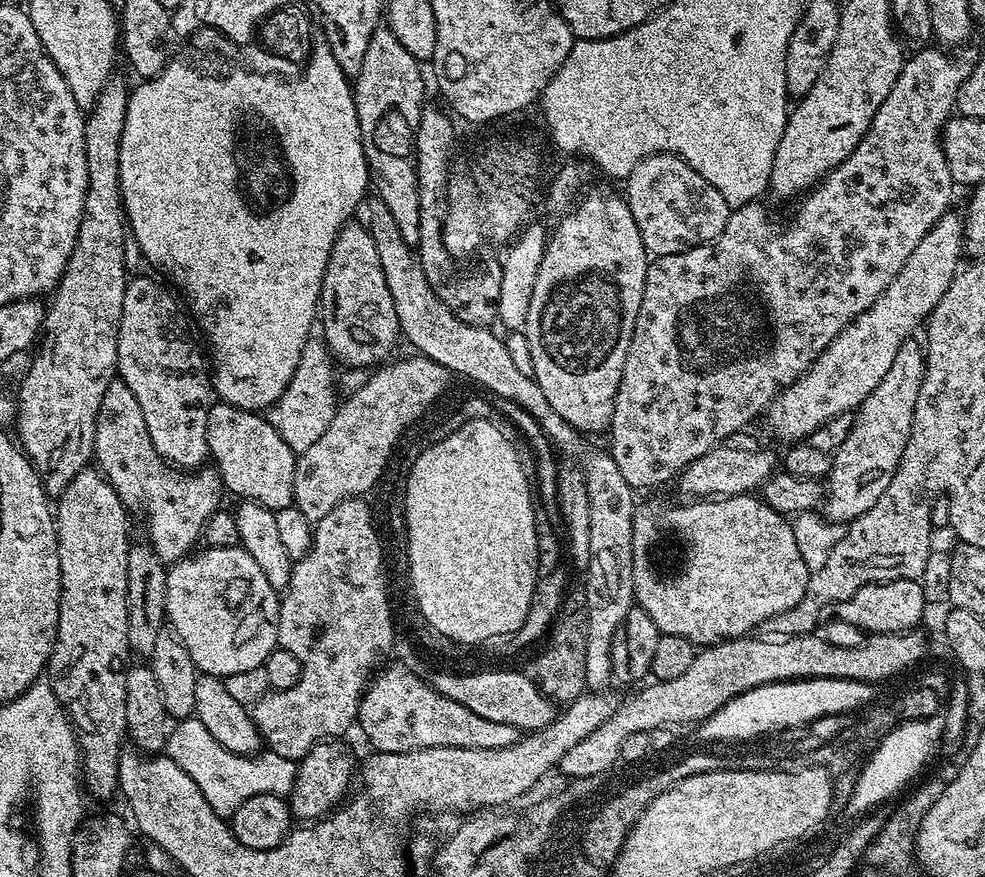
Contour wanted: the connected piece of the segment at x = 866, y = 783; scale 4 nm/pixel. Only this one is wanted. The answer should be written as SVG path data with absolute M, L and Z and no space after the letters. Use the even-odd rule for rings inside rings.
M937 712L929 718L904 721L889 729L864 764L862 774L855 783L854 793L844 805L850 820L867 815L880 803L896 795L934 756L939 755L944 724L943 713Z

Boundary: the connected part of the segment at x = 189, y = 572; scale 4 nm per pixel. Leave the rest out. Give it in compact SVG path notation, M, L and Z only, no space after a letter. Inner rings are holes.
M204 546L185 556L184 559L177 560L175 564L168 568L168 577L166 578L167 623L170 625L174 635L186 646L186 650L194 662L197 673L205 676L218 676L223 678L230 674L242 674L242 670L254 670L255 668L261 667L264 659L278 647L276 635L278 634L280 602L281 597L278 595L277 589L272 588L270 582L266 582L266 574L262 574L262 569L258 566L258 562L254 562L254 558L250 558L248 551L239 546L235 548L210 548Z

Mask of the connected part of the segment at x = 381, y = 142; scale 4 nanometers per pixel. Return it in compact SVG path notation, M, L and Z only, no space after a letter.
M381 26L374 30L374 34L370 34L370 46L366 46L366 58L362 58L362 70L358 70L358 74L354 78L352 90L352 97L356 103L356 113L358 114L362 150L366 154L371 187L374 189L375 195L379 196L382 202L386 202L386 210L390 210L390 214L394 214L394 222L398 222L398 234L402 234L404 241L413 246L416 246L419 242L419 186L418 174L416 173L416 131L419 128L420 115L423 114L426 105L426 99L424 99L424 76L420 73L420 68L422 68L421 61L416 60L414 54L410 54L410 50L406 50L406 46L402 46L402 42L398 42L398 38L394 38L394 34L388 27Z

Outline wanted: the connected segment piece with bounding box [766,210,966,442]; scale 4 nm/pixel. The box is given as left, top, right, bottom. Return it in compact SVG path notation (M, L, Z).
M949 210L942 218L938 218L938 222L928 231L926 238L922 238L922 242L914 246L914 254L910 254L906 266L902 266L894 282L890 282L890 286L876 299L874 306L867 308L858 319L851 320L838 334L838 338L834 338L834 342L826 346L824 353L810 365L808 371L772 401L766 413L766 421L768 420L773 434L778 439L788 440L787 442L803 441L827 420L832 420L835 416L841 416L847 412L855 413L861 402L872 393L874 386L878 386L878 382L886 378L886 370L890 370L890 365L894 363L894 356L898 354L904 341L915 333L912 331L919 324L921 327L931 316L934 306L938 306L938 302L946 294L952 279L962 267L960 255L963 257L966 252L964 225L961 217L959 215L956 217L954 213L955 211Z

